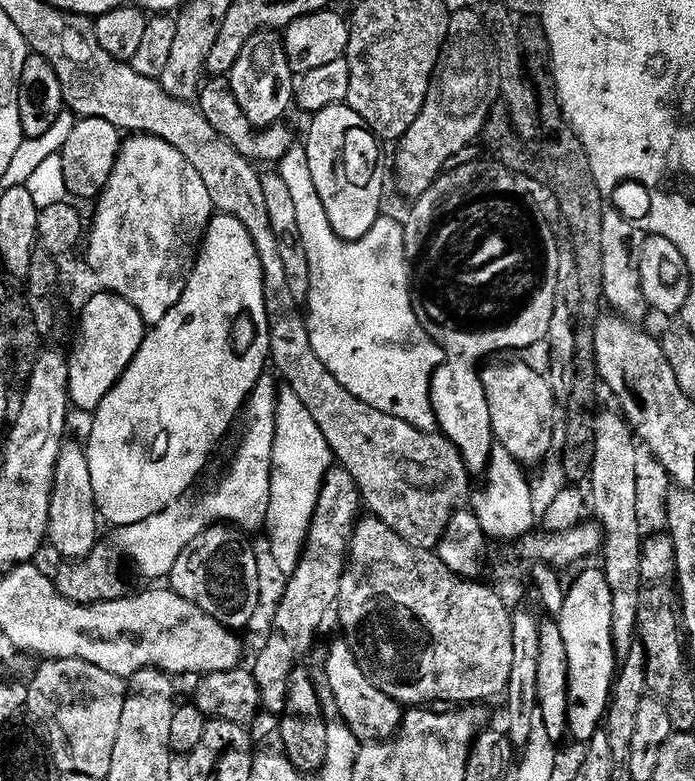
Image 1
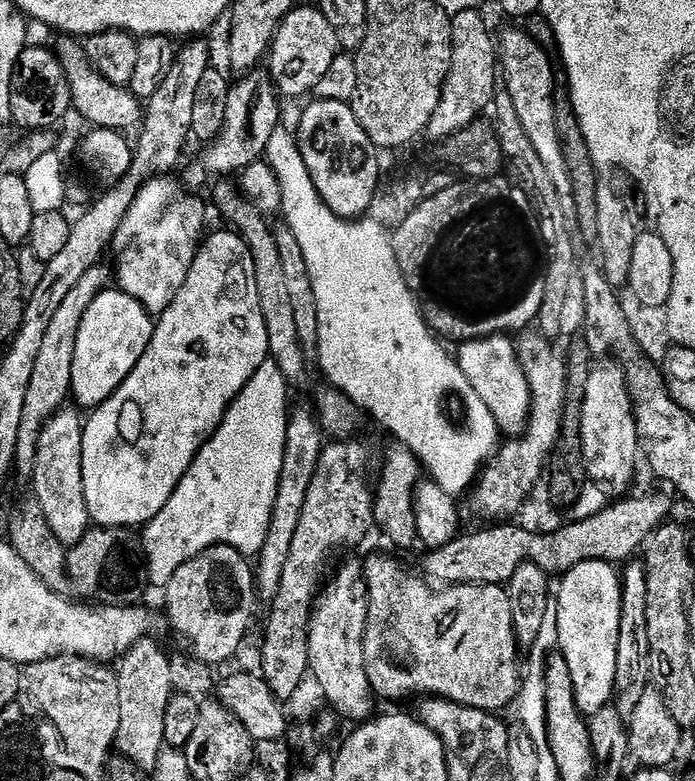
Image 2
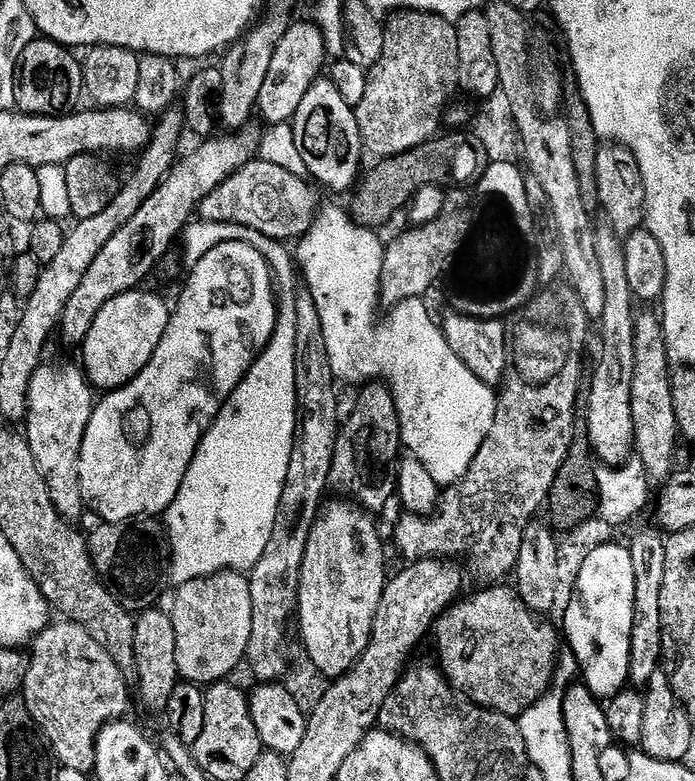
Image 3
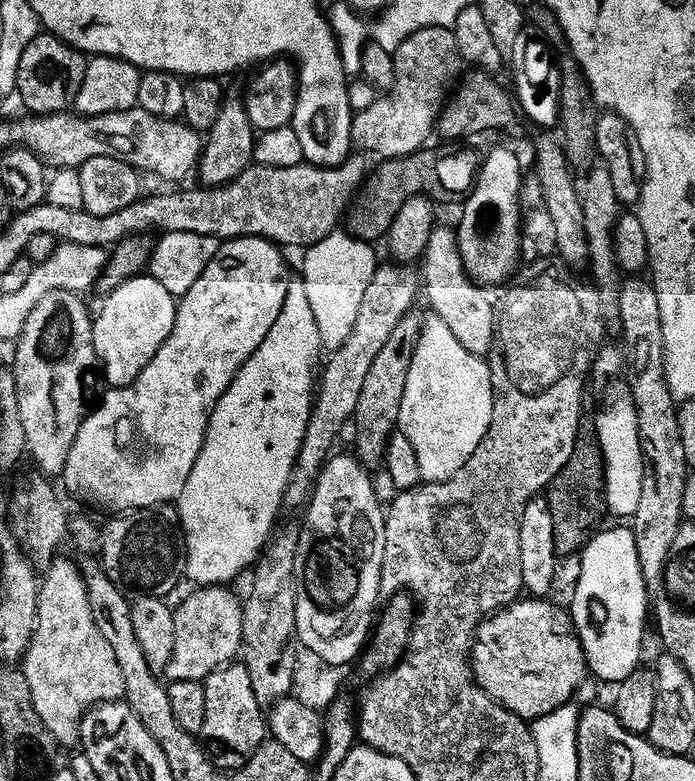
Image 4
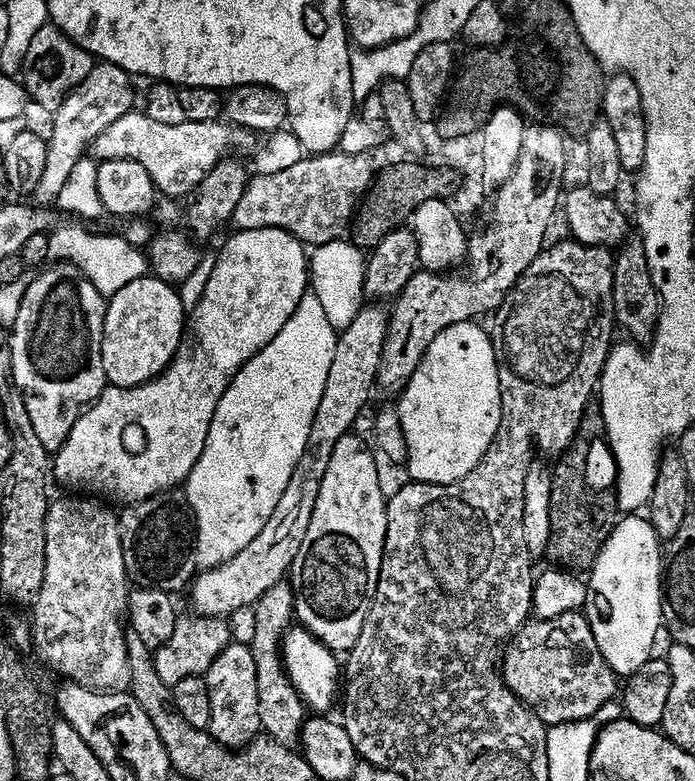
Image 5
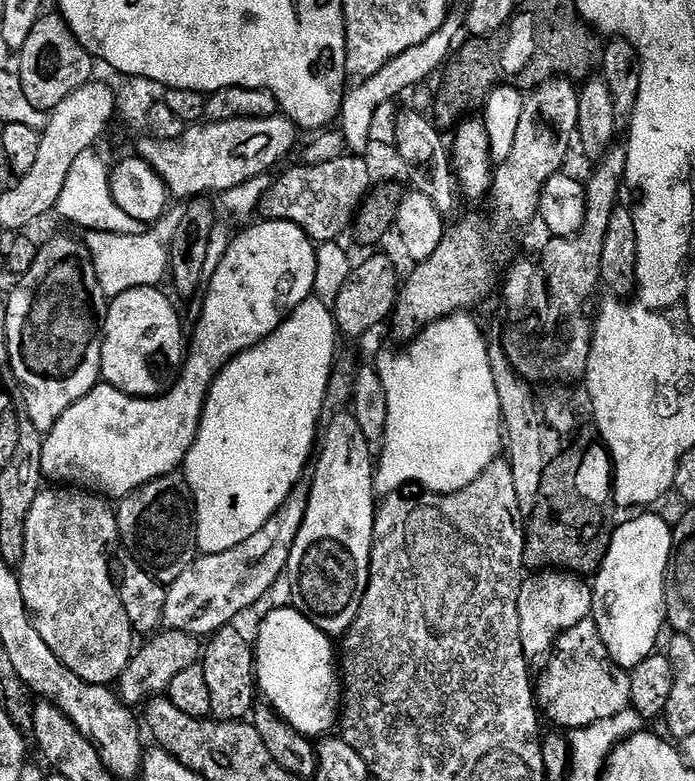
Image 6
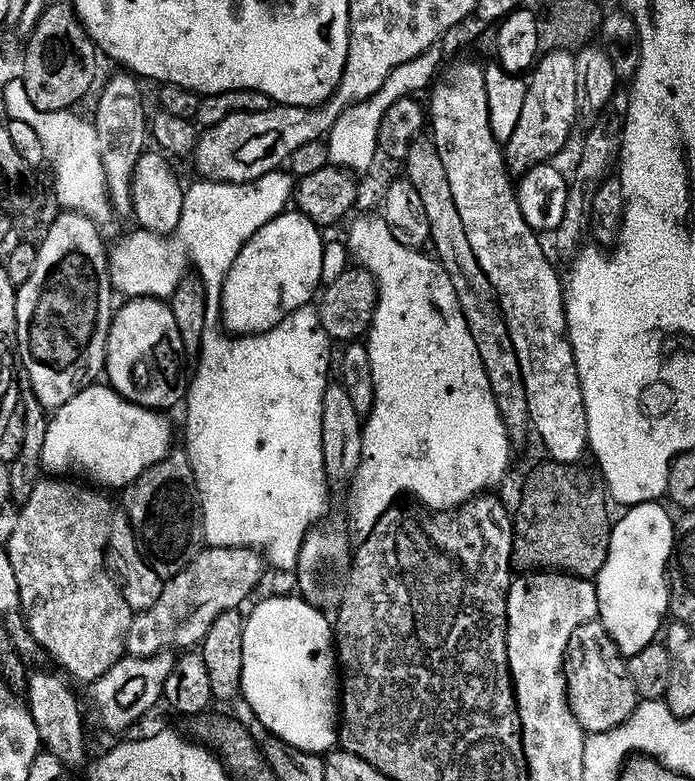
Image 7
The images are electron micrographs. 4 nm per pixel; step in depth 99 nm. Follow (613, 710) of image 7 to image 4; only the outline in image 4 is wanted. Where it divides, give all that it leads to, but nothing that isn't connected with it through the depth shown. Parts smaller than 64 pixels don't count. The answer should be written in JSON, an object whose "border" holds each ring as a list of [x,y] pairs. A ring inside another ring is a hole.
{"border":[[[521,598],[515,604],[505,608],[504,611],[498,612],[489,617],[476,631],[476,638],[472,641],[472,651],[470,653],[470,667],[472,669],[472,678],[475,680],[477,686],[482,689],[485,696],[494,702],[498,702],[507,712],[512,712],[522,719],[535,722],[542,719],[544,715],[550,714],[552,711],[558,710],[564,704],[572,704],[574,698],[572,695],[579,690],[584,684],[584,679],[589,679],[590,673],[588,671],[588,660],[584,656],[584,647],[580,644],[580,637],[576,634],[576,625],[572,622],[569,609],[567,607],[560,607],[554,605],[548,598]]]}

